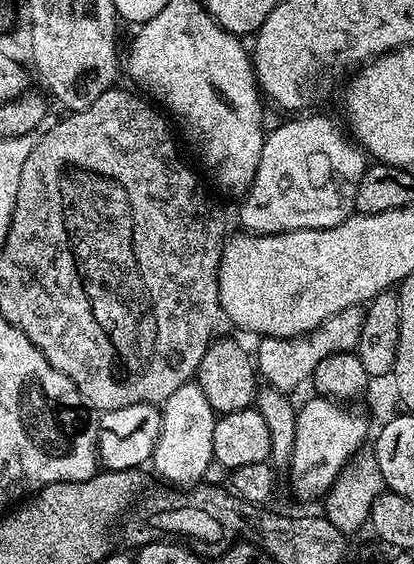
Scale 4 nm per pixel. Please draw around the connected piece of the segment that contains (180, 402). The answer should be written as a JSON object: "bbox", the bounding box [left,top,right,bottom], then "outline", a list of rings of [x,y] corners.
{"bbox":[151,383,218,487],"outline":[[[196,383],[179,387],[175,395],[165,400],[161,409],[161,434],[151,458],[154,471],[165,480],[162,482],[173,487],[193,487],[204,478],[201,476],[214,464],[213,436],[217,419],[218,414],[213,412],[207,395]]]}

